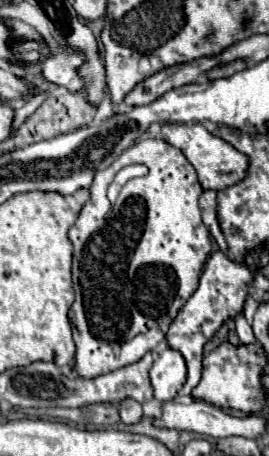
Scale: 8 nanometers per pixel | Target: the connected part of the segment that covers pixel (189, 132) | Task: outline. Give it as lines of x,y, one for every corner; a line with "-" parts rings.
200,123
164,125
162,135
164,135
166,143
180,149
186,155
186,159
192,163
192,167
198,173
198,181
200,181
202,189
218,191
218,189
224,189
228,185
234,185
236,181
244,179
244,173
246,173
246,167
248,167
248,157
244,157
244,153
236,151
224,139
214,137
212,133
208,133

